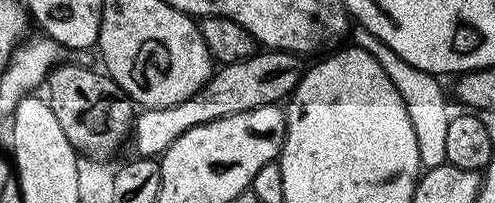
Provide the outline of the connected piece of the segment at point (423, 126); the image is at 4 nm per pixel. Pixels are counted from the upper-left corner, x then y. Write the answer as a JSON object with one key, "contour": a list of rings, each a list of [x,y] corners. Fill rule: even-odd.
{"contour":[[[354,25],[351,30],[351,38],[352,34],[352,45],[375,56],[379,68],[383,68],[383,72],[387,72],[387,80],[391,80],[391,84],[395,84],[395,88],[407,108],[407,116],[411,116],[411,128],[415,128],[415,144],[419,144],[419,160],[422,167],[446,165],[447,124],[451,117],[451,109],[449,110],[449,102],[445,99],[440,84],[437,83],[440,81],[426,70],[415,68],[415,64],[407,64],[407,60],[403,60],[403,56],[395,56],[395,52],[391,52],[391,48],[387,48],[387,44],[383,44],[383,40],[379,40],[379,36],[371,36],[371,32],[367,32],[367,28]]]}

